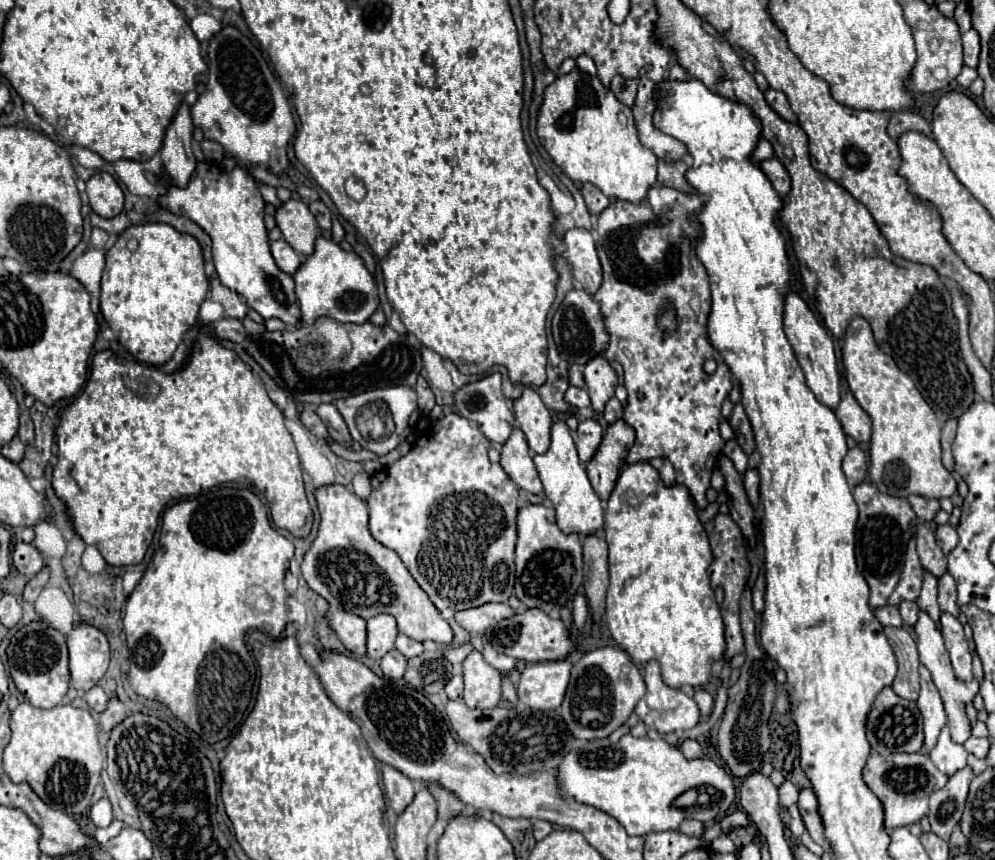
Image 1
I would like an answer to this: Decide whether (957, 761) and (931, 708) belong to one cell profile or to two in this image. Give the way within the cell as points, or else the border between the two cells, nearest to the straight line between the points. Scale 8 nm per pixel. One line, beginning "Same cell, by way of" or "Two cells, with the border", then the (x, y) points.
Two cells, with the border (929, 755), (929, 753), (933, 751), (933, 749), (936, 747), (942, 728), (945, 728), (947, 725)

